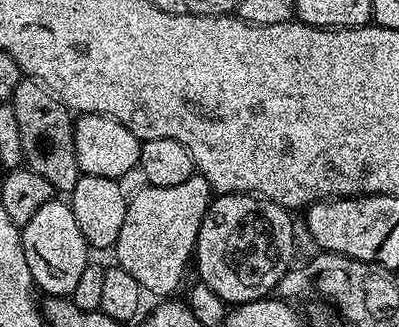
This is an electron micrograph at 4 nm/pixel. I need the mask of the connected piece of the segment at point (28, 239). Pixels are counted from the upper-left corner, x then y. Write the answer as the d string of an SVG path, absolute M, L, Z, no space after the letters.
M64 199L46 203L46 207L39 208L30 223L22 227L20 238L35 288L41 294L53 297L67 298L72 294L74 287L78 287L82 271L86 271L90 263L90 247L82 231L78 231L78 219L74 219L71 204Z

